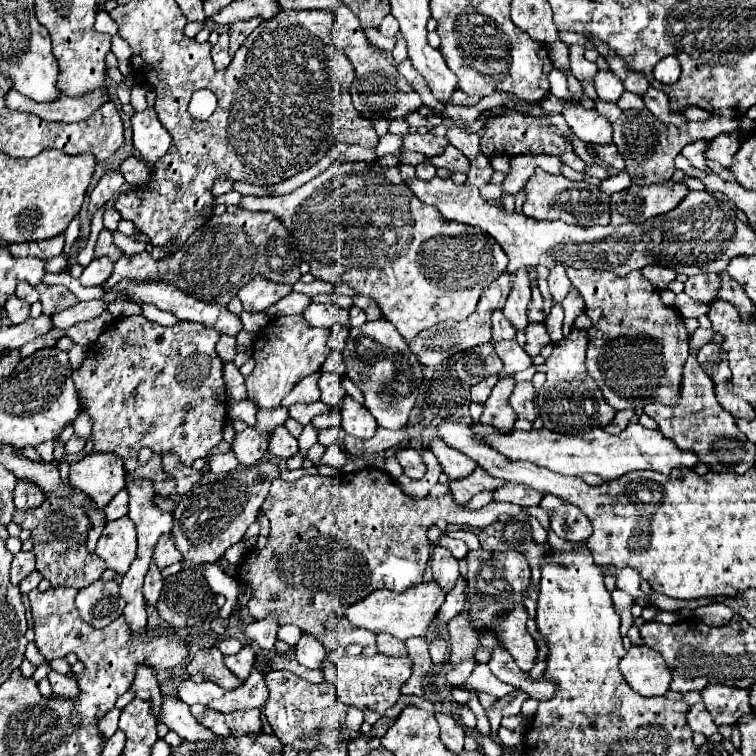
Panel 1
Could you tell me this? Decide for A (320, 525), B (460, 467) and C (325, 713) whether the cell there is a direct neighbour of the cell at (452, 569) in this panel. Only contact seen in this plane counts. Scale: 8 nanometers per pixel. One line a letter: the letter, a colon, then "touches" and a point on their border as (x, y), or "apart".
A: touches (429, 554)
B: apart
C: apart

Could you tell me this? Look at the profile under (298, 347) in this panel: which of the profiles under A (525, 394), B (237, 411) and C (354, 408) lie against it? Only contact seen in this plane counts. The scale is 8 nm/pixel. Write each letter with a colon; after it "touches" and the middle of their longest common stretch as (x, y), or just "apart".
A: apart
B: touches (252, 402)
C: apart

